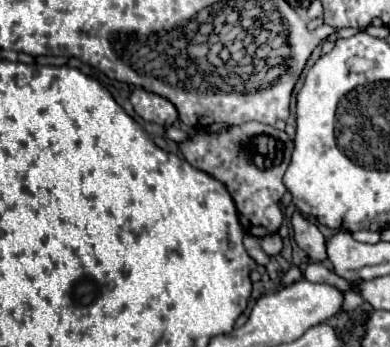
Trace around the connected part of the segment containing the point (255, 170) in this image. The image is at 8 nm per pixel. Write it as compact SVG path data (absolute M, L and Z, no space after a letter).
M249 121L245 125L227 127L217 133L195 135L187 143L181 143L179 149L193 167L209 173L227 187L237 205L239 221L249 235L265 237L279 229L283 213L277 203L285 193L283 175L293 153L293 141L285 131Z

